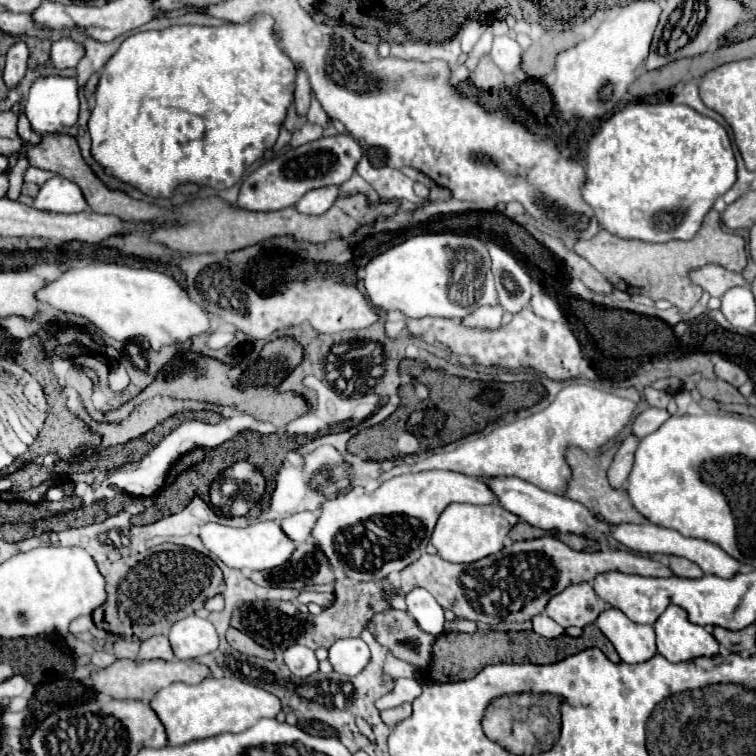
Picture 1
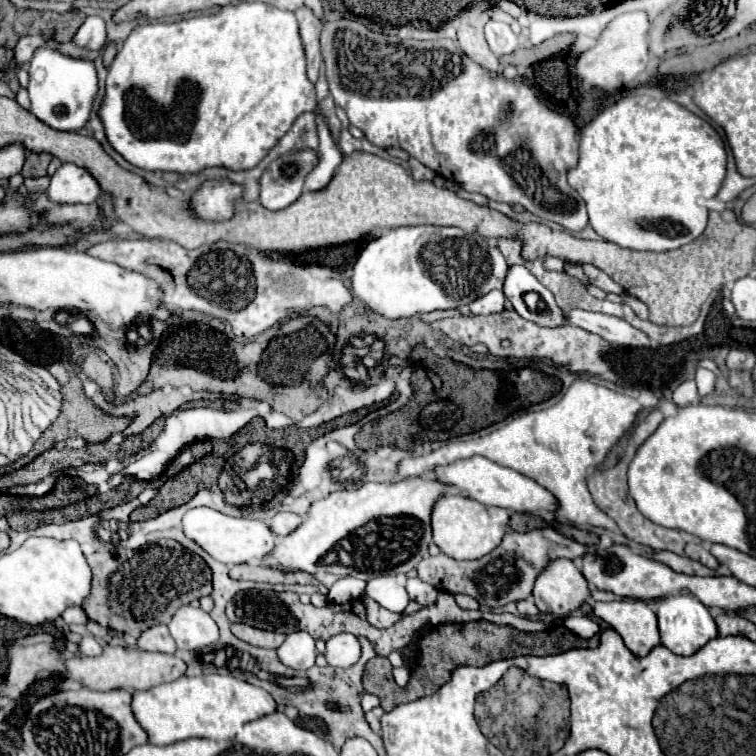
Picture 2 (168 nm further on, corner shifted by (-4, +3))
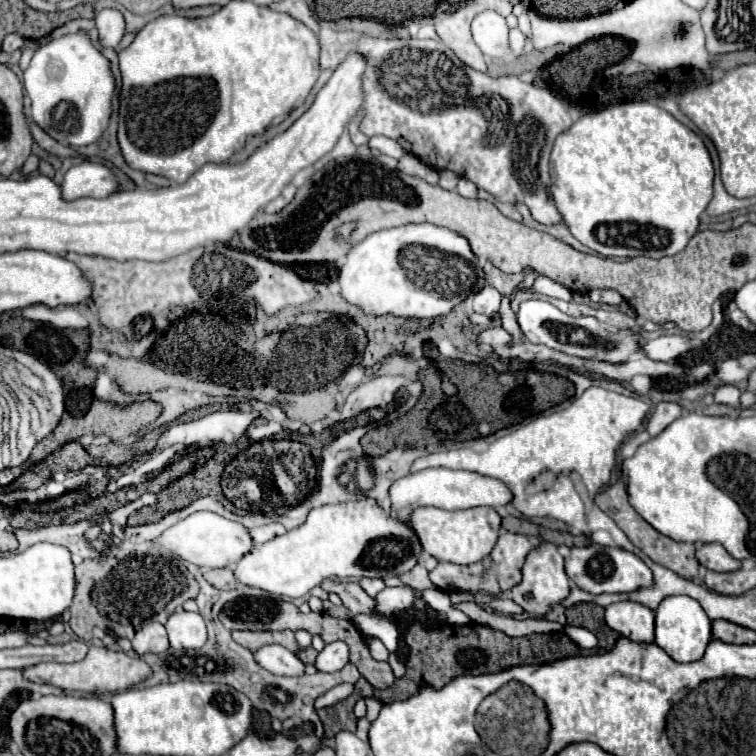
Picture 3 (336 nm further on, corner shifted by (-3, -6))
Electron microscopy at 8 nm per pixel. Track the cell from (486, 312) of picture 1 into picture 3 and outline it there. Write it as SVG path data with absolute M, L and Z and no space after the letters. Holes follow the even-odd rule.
M484 284L478 292L472 294L472 310L480 314L494 316L500 310L500 292L490 284Z

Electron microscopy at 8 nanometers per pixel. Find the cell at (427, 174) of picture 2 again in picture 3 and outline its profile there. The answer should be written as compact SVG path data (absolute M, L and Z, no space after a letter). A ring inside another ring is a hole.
M406 154L398 160L398 168L404 172L404 174L410 174L410 176L418 176L430 184L436 184L438 182L438 172L426 164L422 164L418 158Z

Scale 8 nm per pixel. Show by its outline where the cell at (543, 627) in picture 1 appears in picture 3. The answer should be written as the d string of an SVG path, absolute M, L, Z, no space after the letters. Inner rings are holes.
M490 598L488 602L478 602L478 606L486 612L494 612L494 614L520 614L522 608L514 606L514 602L510 602L510 598Z

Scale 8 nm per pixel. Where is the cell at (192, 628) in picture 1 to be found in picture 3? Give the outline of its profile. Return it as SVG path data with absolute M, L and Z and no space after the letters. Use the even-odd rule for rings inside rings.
M176 610L166 622L166 630L172 648L190 650L206 644L206 624L198 612Z

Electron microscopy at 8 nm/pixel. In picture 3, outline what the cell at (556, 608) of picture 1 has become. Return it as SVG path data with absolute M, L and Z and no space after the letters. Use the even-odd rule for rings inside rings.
M540 542L528 552L526 562L522 566L522 580L510 590L510 598L518 606L522 606L526 612L534 616L544 616L550 610L550 606L564 600L568 592L570 592L570 586L568 586L568 578L564 572L564 558L558 552L558 546L550 542Z

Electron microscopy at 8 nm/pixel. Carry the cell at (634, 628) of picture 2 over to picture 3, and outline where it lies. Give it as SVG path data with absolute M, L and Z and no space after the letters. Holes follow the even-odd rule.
M624 600L606 606L606 624L634 642L654 642L654 610L640 602Z

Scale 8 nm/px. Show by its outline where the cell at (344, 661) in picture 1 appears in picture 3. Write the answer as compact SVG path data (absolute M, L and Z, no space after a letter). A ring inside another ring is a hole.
M330 642L318 654L314 666L320 672L338 672L348 664L348 646L344 642Z

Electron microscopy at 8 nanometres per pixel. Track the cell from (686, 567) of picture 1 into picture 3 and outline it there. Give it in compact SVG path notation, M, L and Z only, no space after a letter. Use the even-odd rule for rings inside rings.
M698 544L696 558L714 572L734 572L740 568L740 560L732 558L720 544Z

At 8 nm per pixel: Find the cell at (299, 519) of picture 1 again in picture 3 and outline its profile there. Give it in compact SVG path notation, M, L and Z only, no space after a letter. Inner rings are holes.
M268 524L268 526L260 526L260 528L250 530L250 536L252 536L254 544L262 544L270 538L276 538L276 536L284 534L284 532L286 532L286 528L282 524Z

